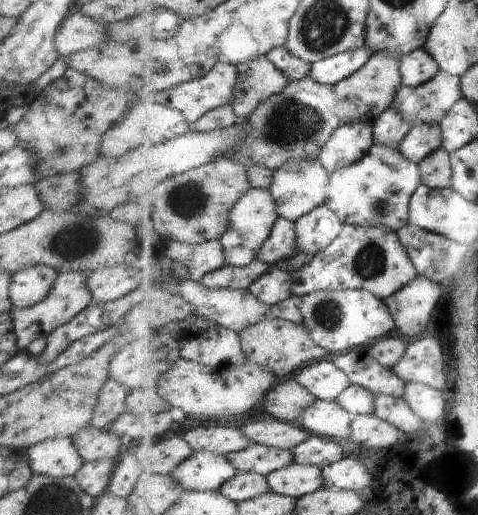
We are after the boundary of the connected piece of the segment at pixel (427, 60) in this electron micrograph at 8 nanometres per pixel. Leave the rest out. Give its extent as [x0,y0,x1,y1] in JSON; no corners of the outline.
[402,48,441,87]

